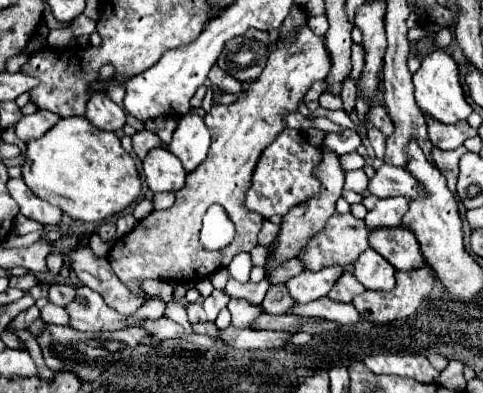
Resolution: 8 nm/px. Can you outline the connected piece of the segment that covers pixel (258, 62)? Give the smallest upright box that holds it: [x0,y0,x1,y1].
[217,29,275,81]

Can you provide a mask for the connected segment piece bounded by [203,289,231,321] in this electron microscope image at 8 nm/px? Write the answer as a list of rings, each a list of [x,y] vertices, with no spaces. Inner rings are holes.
[[[215,289],[215,291],[203,301],[203,309],[205,309],[205,313],[207,313],[207,321],[215,321],[215,317],[219,315],[219,311],[221,311],[223,307],[227,307],[229,301],[231,301],[231,297],[229,297],[225,291]]]

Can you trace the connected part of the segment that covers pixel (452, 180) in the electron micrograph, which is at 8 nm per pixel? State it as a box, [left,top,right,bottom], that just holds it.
[433,147,467,193]

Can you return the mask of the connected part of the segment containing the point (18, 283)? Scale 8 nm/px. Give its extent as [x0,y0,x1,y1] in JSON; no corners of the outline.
[9,273,37,291]

